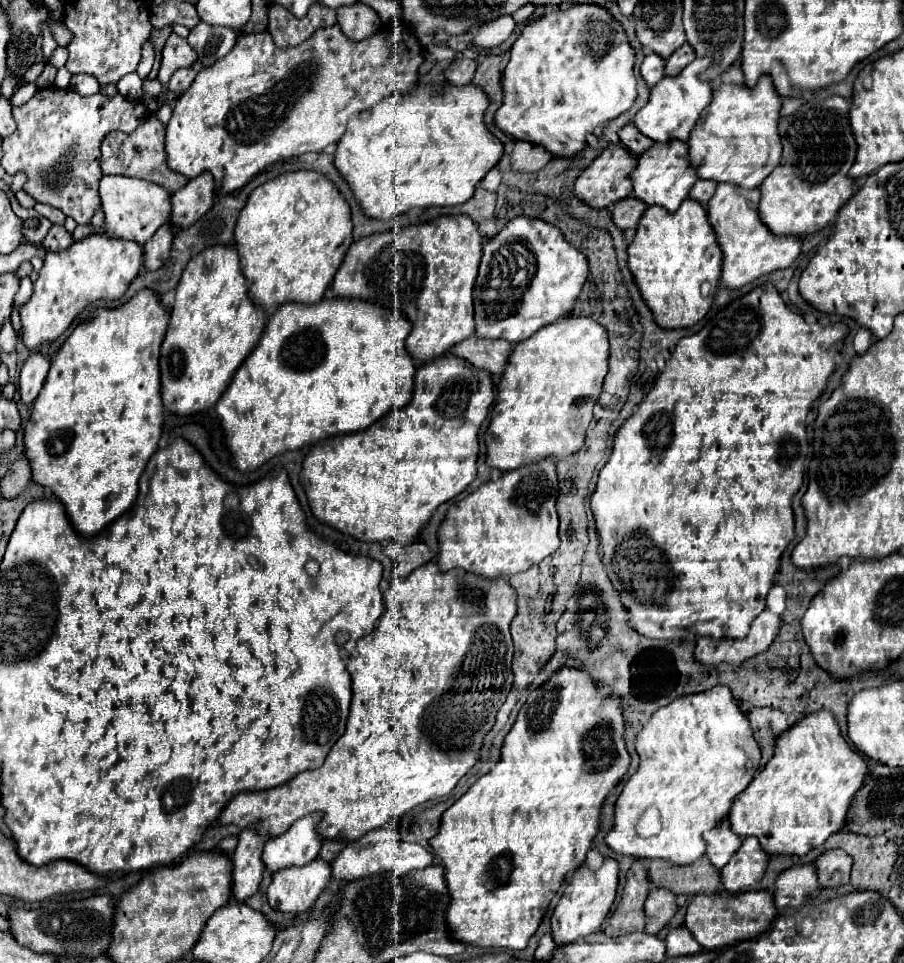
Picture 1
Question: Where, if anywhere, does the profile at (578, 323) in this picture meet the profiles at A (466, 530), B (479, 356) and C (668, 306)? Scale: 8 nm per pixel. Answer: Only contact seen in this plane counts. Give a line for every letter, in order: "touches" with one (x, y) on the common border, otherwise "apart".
A: touches (531, 463)
B: touches (507, 359)
C: apart

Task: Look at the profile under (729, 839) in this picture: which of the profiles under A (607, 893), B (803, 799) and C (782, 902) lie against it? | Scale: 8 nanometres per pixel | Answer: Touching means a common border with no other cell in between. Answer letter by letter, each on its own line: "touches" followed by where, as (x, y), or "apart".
A: apart
B: touches (732, 829)
C: apart

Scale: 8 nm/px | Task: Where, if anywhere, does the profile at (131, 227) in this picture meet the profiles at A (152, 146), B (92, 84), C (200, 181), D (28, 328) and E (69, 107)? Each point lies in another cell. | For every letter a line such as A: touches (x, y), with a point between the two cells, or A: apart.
A: touches (140, 178)
B: apart
C: touches (171, 206)
D: touches (121, 238)
E: touches (98, 192)

